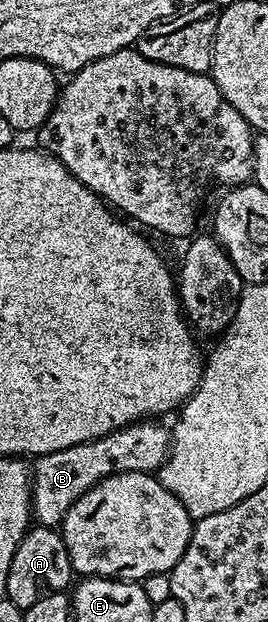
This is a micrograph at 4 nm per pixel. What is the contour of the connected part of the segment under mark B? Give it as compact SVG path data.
M161 421L134 422L91 442L35 457L32 462L32 514L37 525L61 527L68 508L72 508L72 504L76 504L84 492L108 476L120 472L148 474L159 470L170 454L172 434L158 422Z

